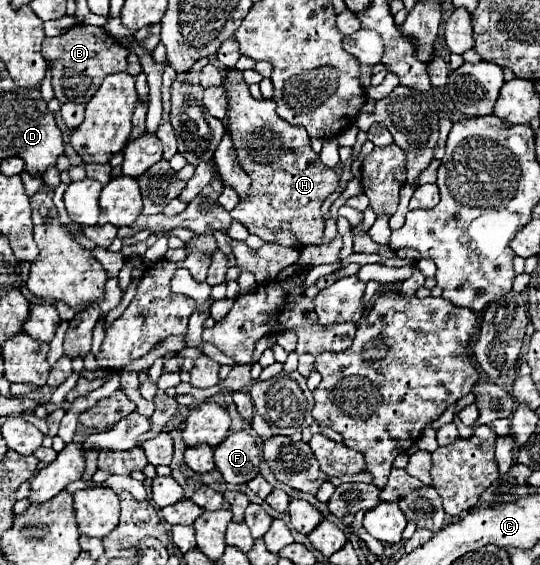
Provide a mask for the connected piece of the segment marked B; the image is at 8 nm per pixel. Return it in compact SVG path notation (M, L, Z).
M78 23L76 27L68 29L64 35L44 39L42 55L50 65L52 71L52 87L56 99L60 101L60 115L62 121L74 129L84 119L84 105L92 99L92 95L102 85L102 79L110 73L126 71L126 57L128 49L124 49L116 39L106 35L102 27Z

